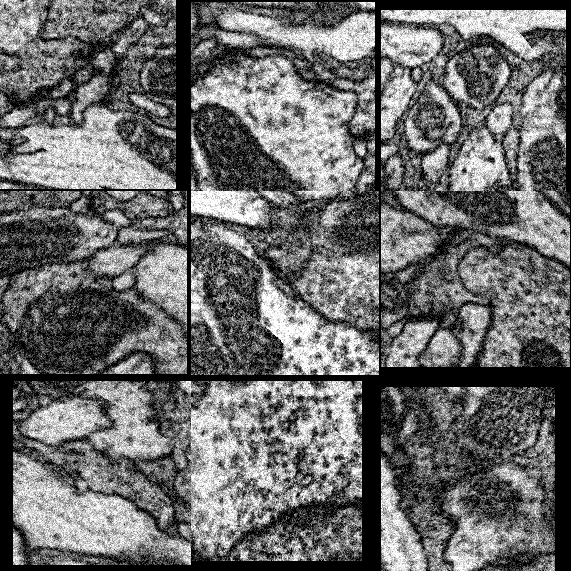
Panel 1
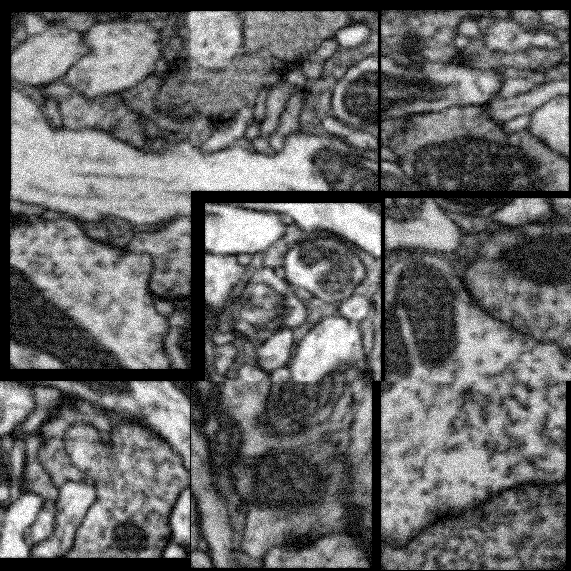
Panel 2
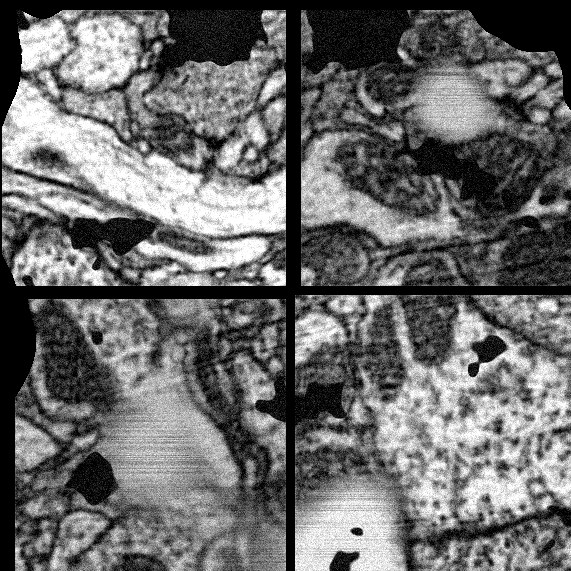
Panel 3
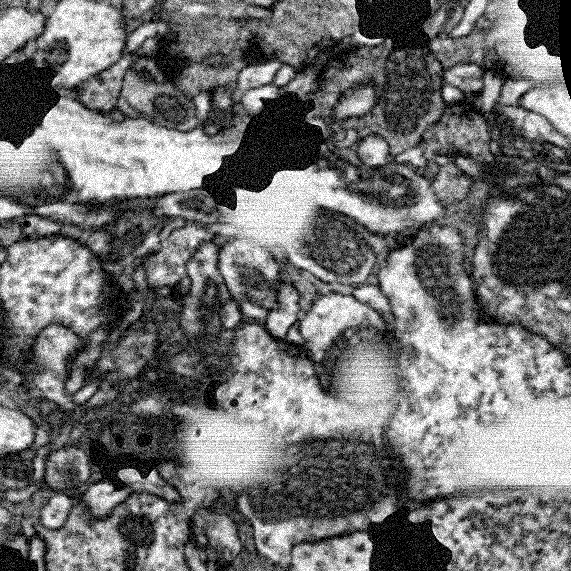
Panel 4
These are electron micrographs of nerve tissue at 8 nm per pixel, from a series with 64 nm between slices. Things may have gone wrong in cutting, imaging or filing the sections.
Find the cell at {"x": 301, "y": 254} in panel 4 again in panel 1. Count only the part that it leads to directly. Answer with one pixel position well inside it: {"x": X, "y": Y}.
{"x": 479, "y": 74}

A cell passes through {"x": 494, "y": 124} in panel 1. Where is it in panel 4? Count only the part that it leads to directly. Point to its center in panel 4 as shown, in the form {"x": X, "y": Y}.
{"x": 372, "y": 296}

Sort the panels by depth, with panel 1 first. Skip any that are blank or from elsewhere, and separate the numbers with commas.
1, 2, 3, 4

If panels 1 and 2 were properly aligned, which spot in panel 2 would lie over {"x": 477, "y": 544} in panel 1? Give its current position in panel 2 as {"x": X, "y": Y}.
{"x": 270, "y": 522}

